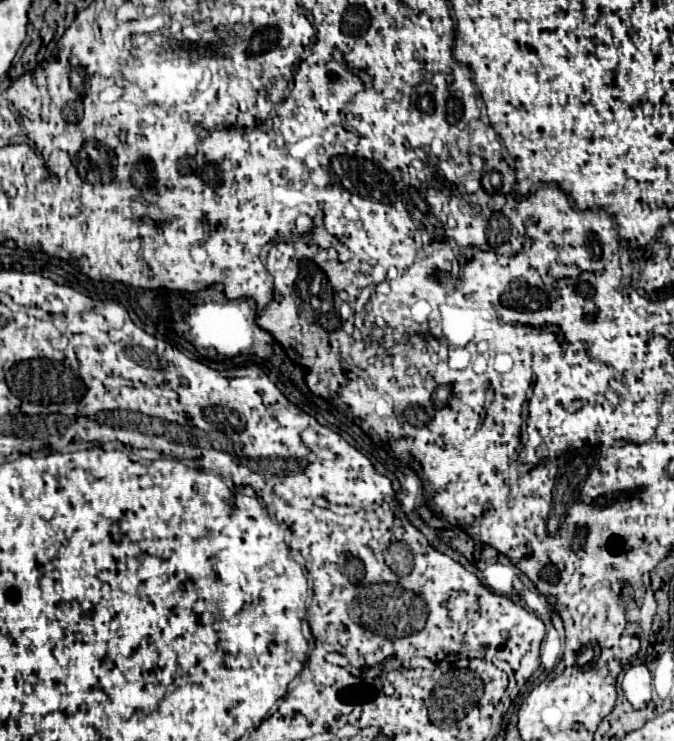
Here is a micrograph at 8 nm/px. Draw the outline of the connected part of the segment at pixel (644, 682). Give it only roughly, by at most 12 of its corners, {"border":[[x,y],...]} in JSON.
{"border":[[632,666],[622,690],[634,710],[650,702],[650,672]]}

